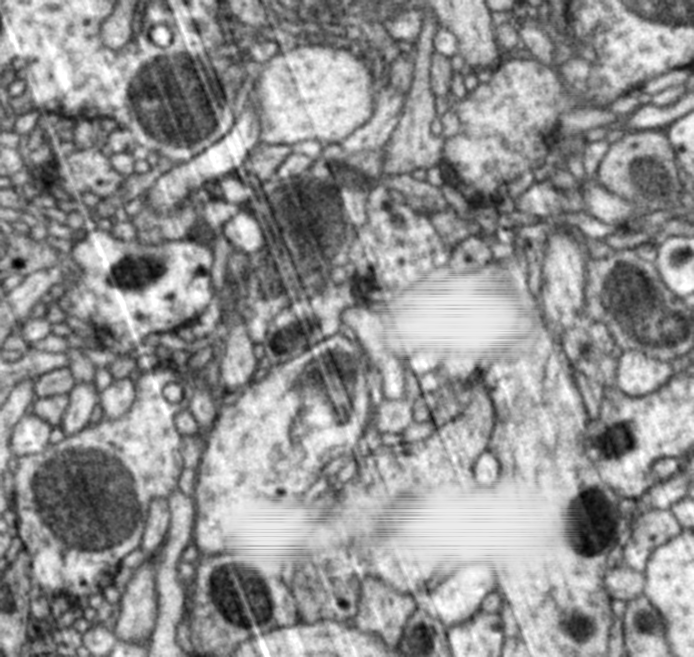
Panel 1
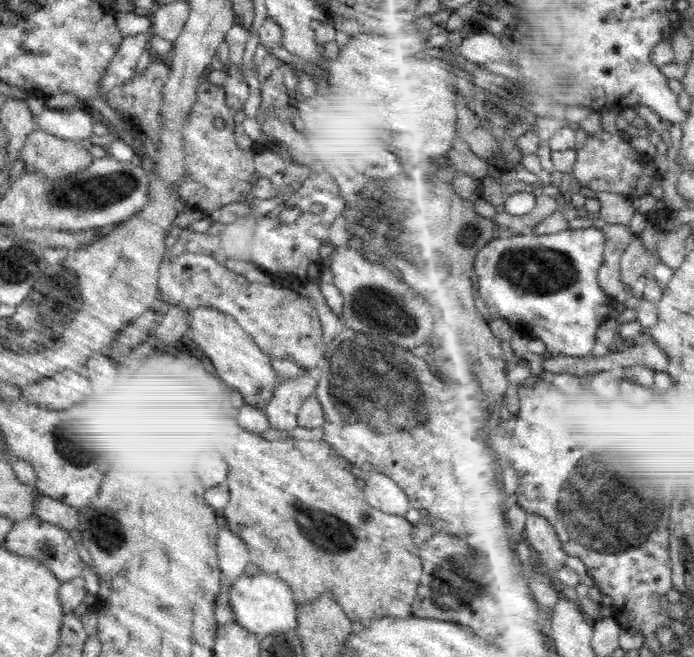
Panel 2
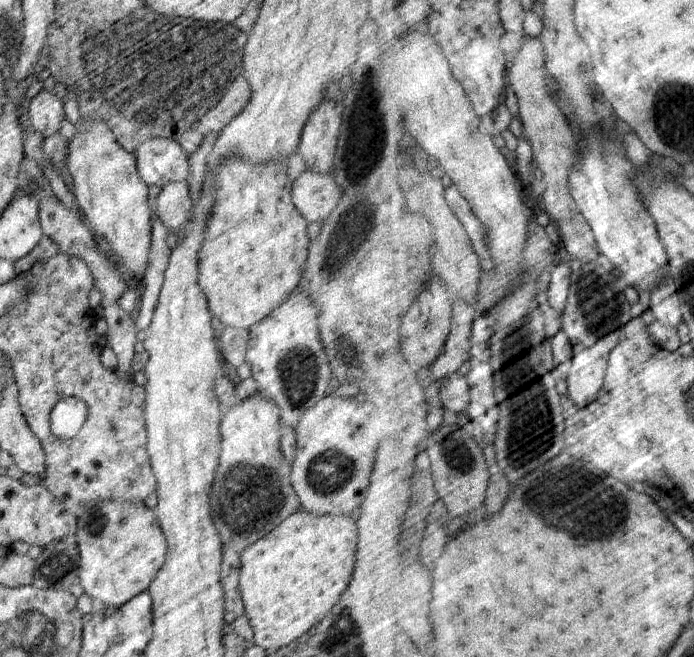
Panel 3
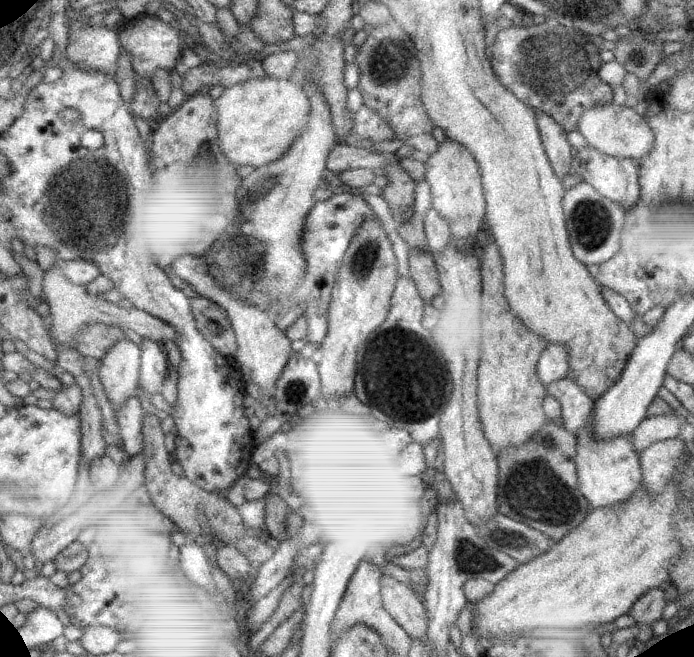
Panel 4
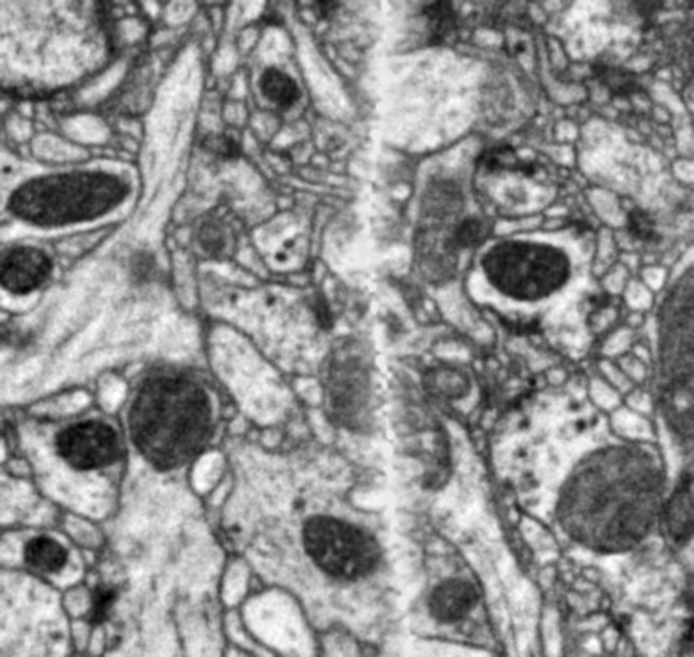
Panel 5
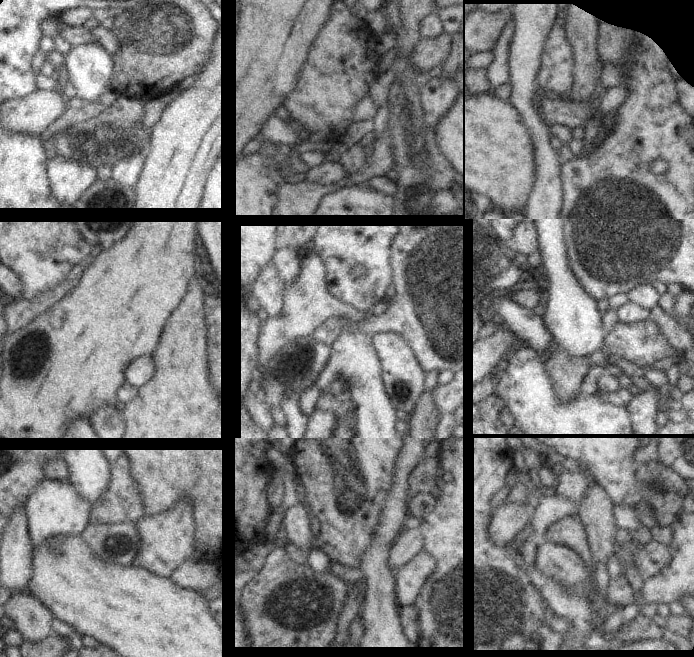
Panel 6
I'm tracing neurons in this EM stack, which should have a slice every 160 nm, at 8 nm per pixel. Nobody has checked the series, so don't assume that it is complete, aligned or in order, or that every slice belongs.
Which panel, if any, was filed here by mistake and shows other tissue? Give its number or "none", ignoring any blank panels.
3

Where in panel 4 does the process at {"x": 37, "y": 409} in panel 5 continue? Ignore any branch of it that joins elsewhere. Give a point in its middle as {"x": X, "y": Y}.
{"x": 616, "y": 179}

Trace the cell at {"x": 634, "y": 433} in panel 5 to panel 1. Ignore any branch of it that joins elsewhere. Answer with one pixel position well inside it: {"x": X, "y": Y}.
{"x": 83, "y": 396}

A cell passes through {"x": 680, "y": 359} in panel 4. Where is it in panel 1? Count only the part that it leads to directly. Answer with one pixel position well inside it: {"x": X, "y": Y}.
{"x": 654, "y": 527}

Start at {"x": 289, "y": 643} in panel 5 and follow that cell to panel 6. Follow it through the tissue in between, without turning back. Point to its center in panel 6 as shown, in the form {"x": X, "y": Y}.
{"x": 89, "y": 469}

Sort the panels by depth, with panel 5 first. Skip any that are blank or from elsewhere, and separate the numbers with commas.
5, 2, 1, 6, 4

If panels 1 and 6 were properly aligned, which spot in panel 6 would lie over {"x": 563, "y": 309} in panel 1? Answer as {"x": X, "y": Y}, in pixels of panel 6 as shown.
{"x": 166, "y": 181}

